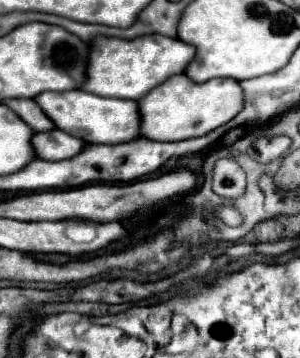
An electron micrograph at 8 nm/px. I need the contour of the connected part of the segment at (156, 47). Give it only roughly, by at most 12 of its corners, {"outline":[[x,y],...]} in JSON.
{"outline":[[97,35],[83,91],[141,99],[195,49],[165,35]]}

